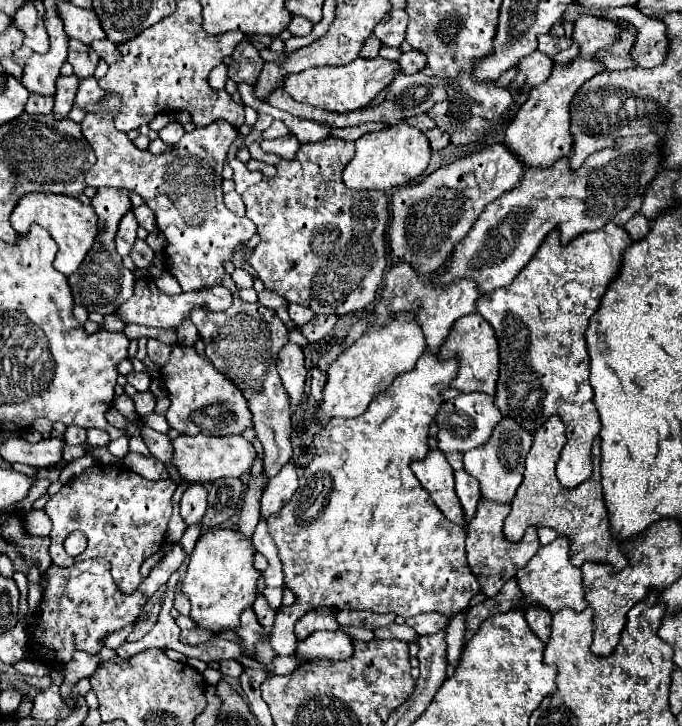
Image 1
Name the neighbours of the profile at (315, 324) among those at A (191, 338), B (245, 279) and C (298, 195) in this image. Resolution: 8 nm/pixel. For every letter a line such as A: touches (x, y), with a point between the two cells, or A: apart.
A: apart
B: apart
C: touches (326, 313)

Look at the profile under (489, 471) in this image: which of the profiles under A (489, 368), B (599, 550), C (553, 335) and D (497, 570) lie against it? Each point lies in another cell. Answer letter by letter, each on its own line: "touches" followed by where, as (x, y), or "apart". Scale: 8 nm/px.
A: apart
B: touches (524, 468)
C: touches (519, 422)
D: touches (495, 500)

